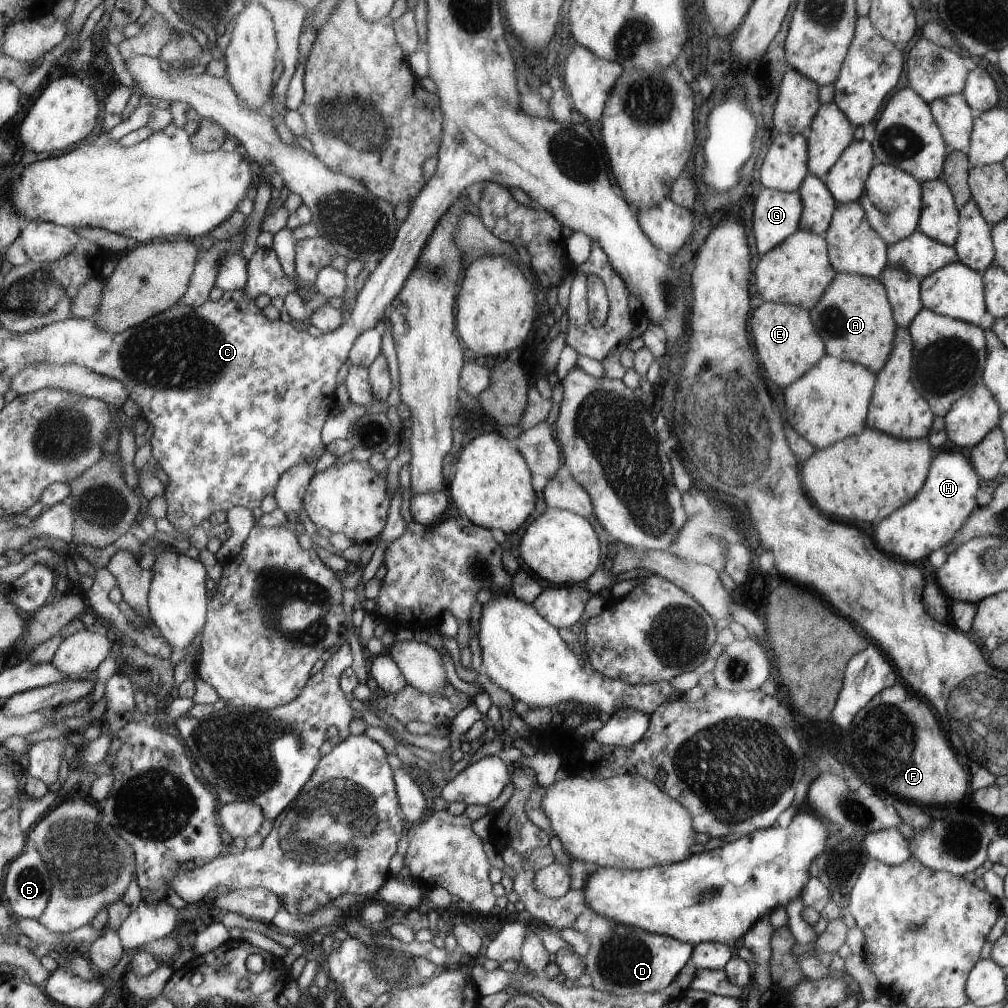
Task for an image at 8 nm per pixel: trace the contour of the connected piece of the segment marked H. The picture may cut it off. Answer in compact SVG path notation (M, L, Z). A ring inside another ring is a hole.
M960 452L937 453L935 461L932 462L931 473L928 474L926 484L919 490L918 496L875 526L874 538L879 543L880 550L888 550L888 554L892 554L894 558L900 558L902 562L920 562L931 552L948 544L963 528L970 512L976 508L978 484L980 482L978 482L978 476L976 476L972 464Z

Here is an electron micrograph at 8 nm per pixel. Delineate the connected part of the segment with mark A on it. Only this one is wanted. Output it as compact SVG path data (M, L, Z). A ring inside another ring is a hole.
M843 272L834 275L824 291L824 302L810 310L815 328L826 343L827 355L862 364L877 373L884 368L898 328L887 294L888 288L872 277Z

